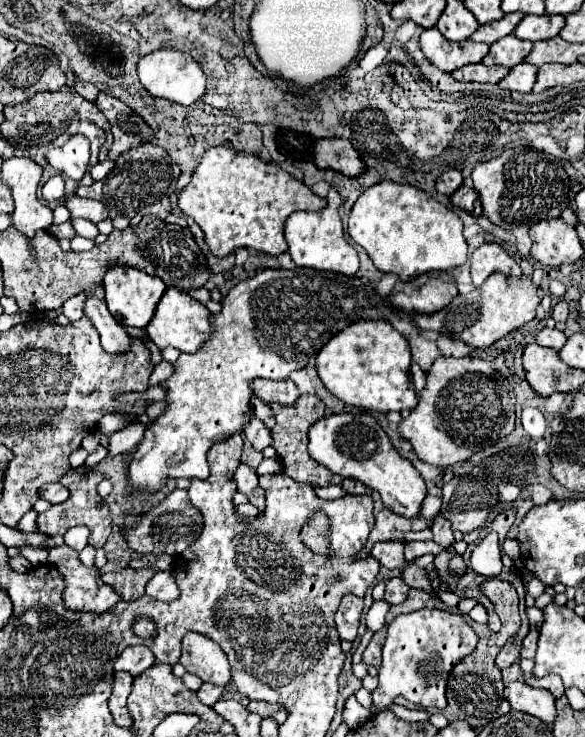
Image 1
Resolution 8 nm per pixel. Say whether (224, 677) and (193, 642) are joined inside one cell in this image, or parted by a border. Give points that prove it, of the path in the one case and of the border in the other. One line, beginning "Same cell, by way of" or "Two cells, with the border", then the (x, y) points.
Same cell, by way of (211, 658)

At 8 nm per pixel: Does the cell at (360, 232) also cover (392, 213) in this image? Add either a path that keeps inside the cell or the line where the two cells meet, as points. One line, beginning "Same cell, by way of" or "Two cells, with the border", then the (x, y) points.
Same cell, by way of (358, 229), (377, 219)

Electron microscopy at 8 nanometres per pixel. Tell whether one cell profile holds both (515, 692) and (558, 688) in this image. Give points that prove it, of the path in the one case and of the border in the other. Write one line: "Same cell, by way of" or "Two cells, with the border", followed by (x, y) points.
Two cells, with the border (528, 684), (535, 688), (542, 688), (548, 690), (554, 696), (555, 700)

